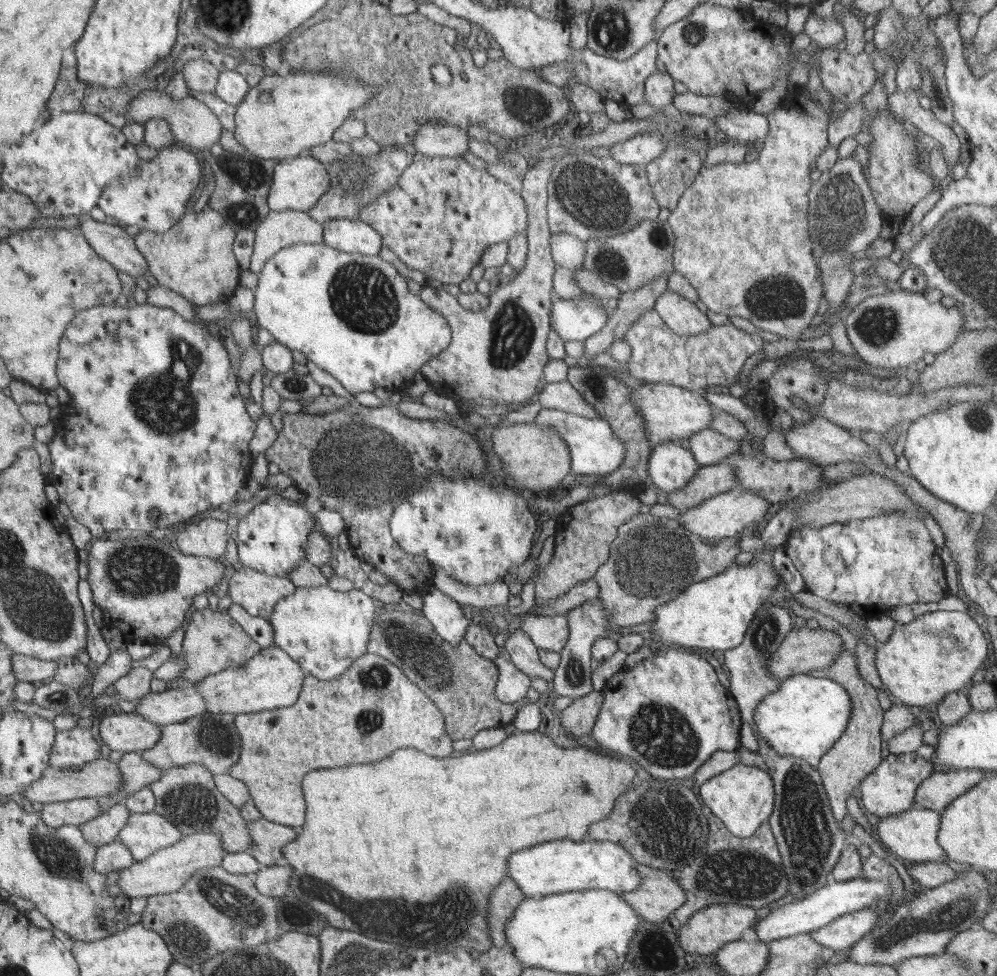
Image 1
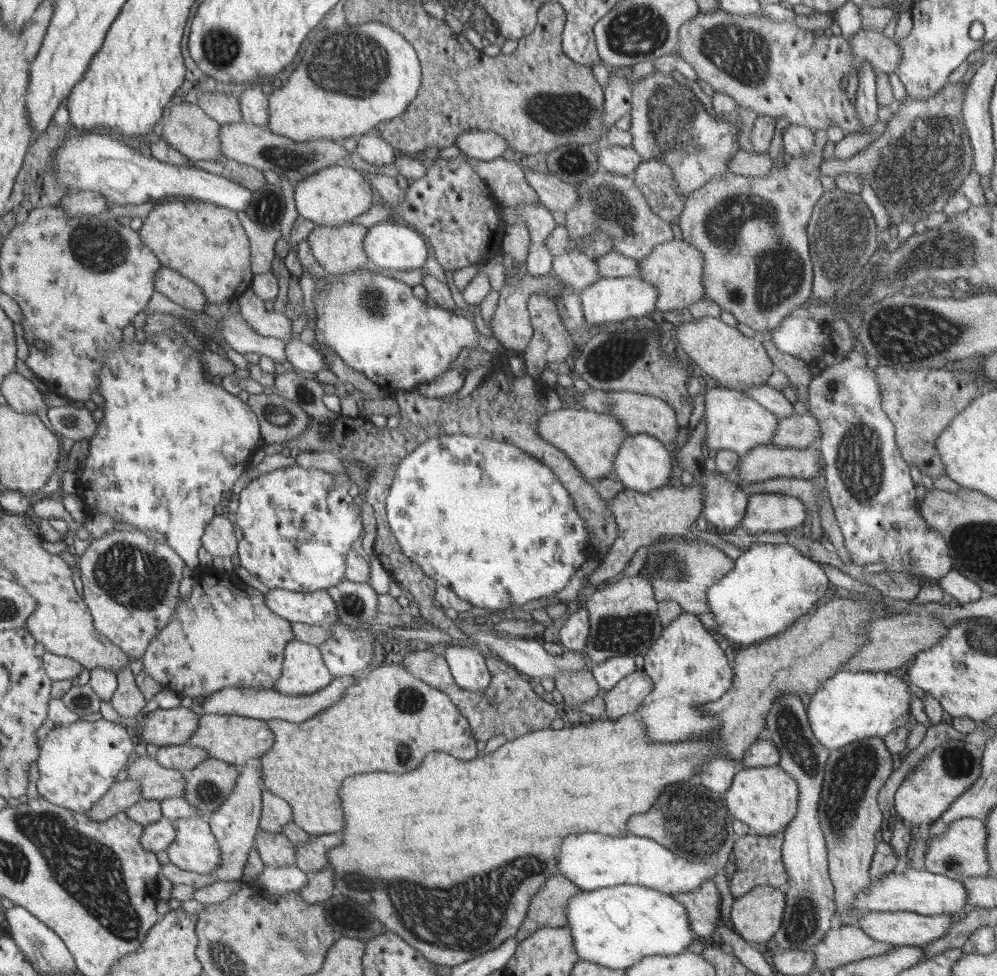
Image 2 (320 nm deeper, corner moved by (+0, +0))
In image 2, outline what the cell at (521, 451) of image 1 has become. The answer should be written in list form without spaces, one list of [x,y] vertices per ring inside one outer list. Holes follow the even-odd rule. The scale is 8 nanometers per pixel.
[[[560,409],[547,412],[538,420],[538,432],[544,440],[565,452],[573,465],[578,467],[582,478],[589,481],[599,481],[611,473],[621,445],[627,435],[630,435],[614,416],[608,416],[608,413],[598,414],[588,409]]]

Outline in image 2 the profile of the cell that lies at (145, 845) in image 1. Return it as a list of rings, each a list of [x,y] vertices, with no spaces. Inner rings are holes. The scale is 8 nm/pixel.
[[[206,817],[174,820],[176,838],[166,849],[170,863],[182,870],[209,874],[222,863],[222,854]]]

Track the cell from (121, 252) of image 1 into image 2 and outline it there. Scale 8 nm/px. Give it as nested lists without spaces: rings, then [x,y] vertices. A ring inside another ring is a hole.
[[[164,265],[155,274],[155,290],[196,313],[204,313],[209,303],[205,292],[196,283]]]

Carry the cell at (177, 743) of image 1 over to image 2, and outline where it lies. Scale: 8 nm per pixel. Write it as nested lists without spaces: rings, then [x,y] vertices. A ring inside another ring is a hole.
[[[205,714],[200,716],[199,728],[187,743],[191,747],[202,747],[208,751],[209,758],[232,763],[239,769],[253,758],[261,757],[268,752],[275,741],[275,734],[269,724],[262,719],[239,717],[221,714]]]

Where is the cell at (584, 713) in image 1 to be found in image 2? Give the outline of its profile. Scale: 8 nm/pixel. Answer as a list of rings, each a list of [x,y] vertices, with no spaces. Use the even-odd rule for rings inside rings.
[[[638,669],[620,680],[614,688],[603,691],[608,719],[636,712],[652,690],[654,690],[654,681],[644,669]]]

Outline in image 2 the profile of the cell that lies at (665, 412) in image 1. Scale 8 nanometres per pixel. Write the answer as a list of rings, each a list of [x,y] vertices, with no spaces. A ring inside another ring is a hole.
[[[717,386],[706,393],[705,412],[706,435],[703,447],[706,452],[730,450],[739,456],[760,445],[770,445],[778,430],[778,417],[738,389]]]

